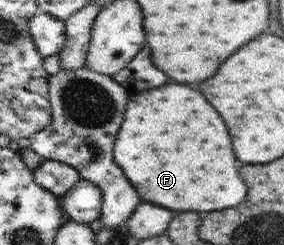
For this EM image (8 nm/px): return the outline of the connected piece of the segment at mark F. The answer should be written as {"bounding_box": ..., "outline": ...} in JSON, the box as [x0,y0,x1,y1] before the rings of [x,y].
{"bounding_box":[114,83,246,211],"outline":[[[168,83],[132,95],[114,159],[142,199],[178,211],[218,211],[246,199],[246,185],[234,165],[236,153],[218,111],[200,91]]]}

